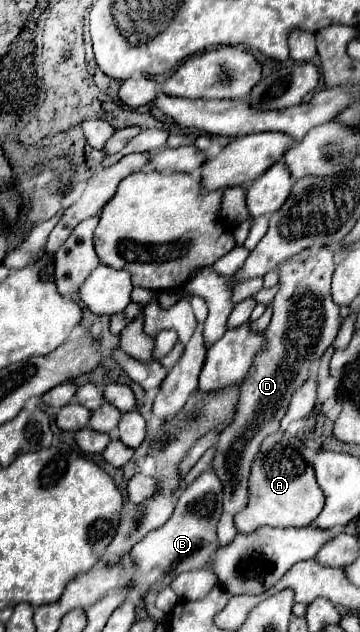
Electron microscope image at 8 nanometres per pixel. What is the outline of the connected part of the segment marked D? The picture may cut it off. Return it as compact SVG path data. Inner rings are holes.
M325 246L307 260L291 258L279 266L279 292L273 298L271 324L263 332L265 346L255 356L249 374L239 388L235 418L219 434L215 458L211 462L211 470L223 484L223 516L217 526L221 546L237 536L233 518L247 506L247 480L263 440L279 430L279 422L289 408L293 392L309 380L311 364L333 344L343 324L339 306L331 300L331 276L335 272L333 256L333 250Z

